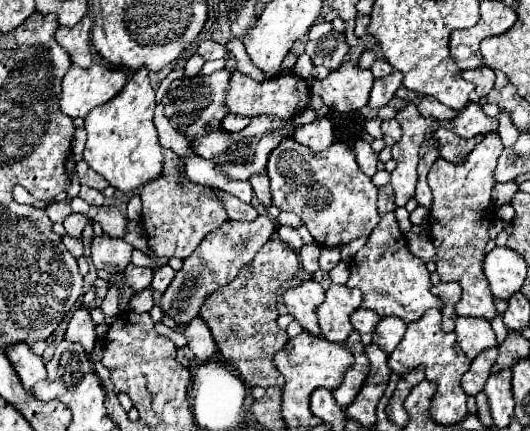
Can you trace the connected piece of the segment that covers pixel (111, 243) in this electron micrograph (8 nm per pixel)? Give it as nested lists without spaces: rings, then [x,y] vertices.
[[[95,237],[91,245],[91,259],[97,269],[105,269],[107,273],[123,273],[131,263],[133,247],[123,239],[113,237]]]

